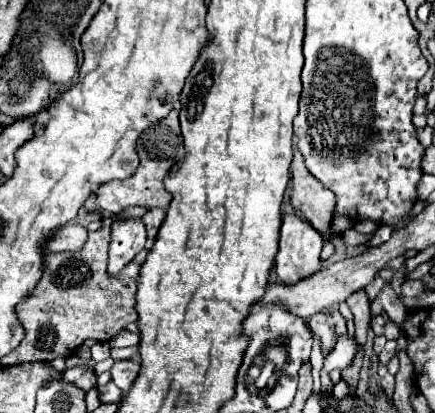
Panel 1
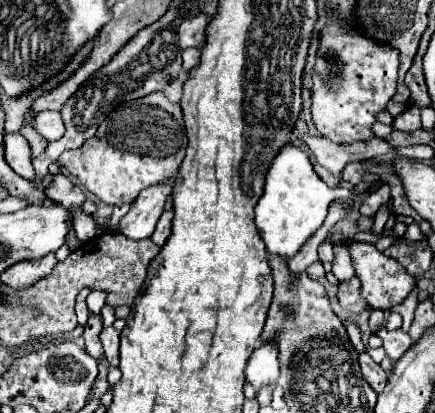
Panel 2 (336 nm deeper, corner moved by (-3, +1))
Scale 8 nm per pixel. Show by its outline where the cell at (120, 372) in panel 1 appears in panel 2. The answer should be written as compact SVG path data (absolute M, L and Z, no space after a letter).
M110 326L110 328L104 328L102 334L100 334L100 340L102 340L102 346L104 346L104 354L110 362L110 366L118 366L118 348L120 348L120 332Z

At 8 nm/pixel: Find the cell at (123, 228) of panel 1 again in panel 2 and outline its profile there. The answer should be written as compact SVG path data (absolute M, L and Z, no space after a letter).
M154 184L144 188L144 192L140 192L140 196L134 200L130 212L120 220L120 232L130 240L150 238L170 194L170 184Z

